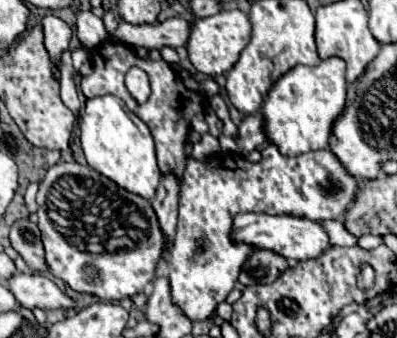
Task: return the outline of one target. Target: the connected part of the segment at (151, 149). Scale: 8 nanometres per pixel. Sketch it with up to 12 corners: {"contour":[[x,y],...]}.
{"contour":[[111,94],[79,118],[87,164],[155,198],[161,178],[147,126]]}

